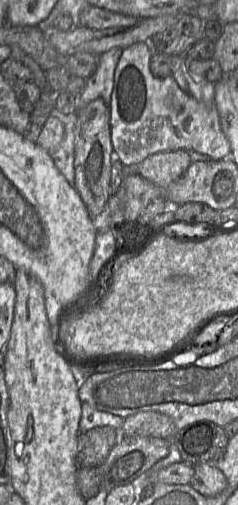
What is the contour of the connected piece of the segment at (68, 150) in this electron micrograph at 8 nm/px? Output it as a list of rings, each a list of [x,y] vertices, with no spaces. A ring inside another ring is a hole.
[[[76,112],[59,115],[65,126],[65,132],[60,145],[54,152],[51,152],[55,166],[60,173],[67,179],[70,185],[75,183],[74,170],[74,142],[75,142],[75,125],[77,120]]]

